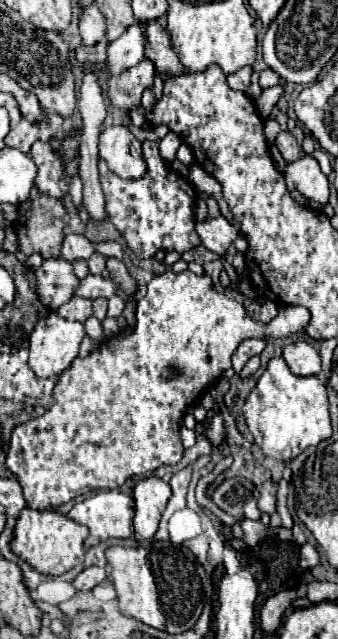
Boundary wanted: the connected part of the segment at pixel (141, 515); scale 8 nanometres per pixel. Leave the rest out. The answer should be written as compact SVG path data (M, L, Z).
M150 475L146 479L136 481L134 485L134 525L132 525L132 537L136 541L152 539L158 521L166 509L166 503L172 495L172 489L166 481L162 481L156 475Z

